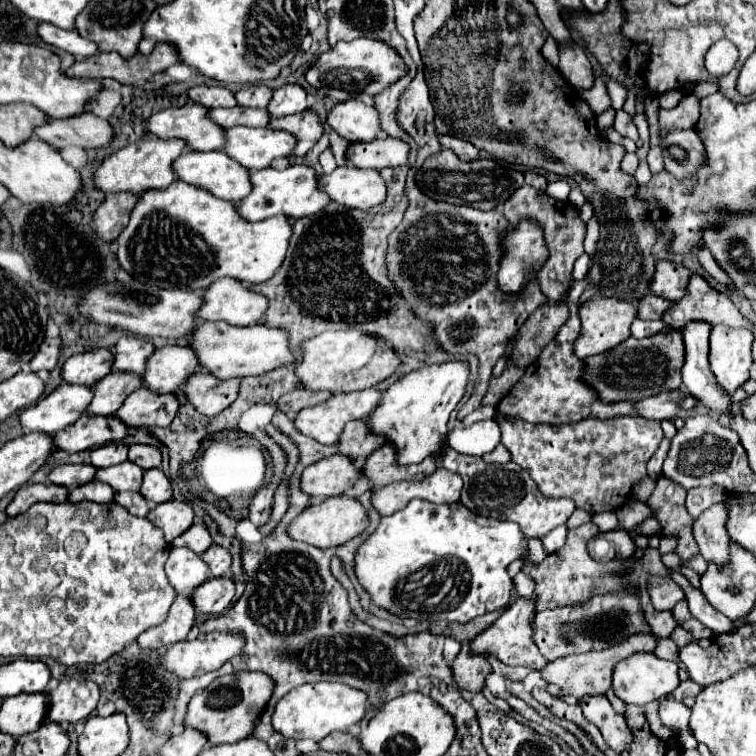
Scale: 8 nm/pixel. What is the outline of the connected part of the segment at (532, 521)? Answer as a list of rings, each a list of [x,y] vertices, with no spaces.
[[[447,448],[443,452],[443,468],[461,474],[463,506],[467,506],[471,512],[481,514],[481,516],[517,522],[521,532],[525,534],[525,538],[543,538],[547,532],[551,532],[559,524],[565,524],[567,518],[575,510],[575,506],[573,506],[573,502],[569,502],[569,498],[559,498],[559,500],[541,498],[541,494],[537,494],[537,484],[515,462],[487,464],[487,462],[483,462],[483,458],[469,458],[465,454],[459,454],[459,452],[453,452],[451,448]]]

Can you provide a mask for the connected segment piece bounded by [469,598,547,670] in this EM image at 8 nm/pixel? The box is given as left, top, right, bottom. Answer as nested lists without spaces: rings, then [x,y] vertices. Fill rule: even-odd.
[[[517,598],[487,630],[483,630],[479,636],[475,636],[471,640],[471,648],[469,652],[473,656],[477,654],[485,654],[485,656],[497,656],[503,664],[507,666],[527,666],[531,670],[541,670],[547,660],[541,656],[541,652],[537,650],[535,642],[533,642],[533,630],[529,626],[529,620],[535,616],[533,610],[533,600],[525,600],[525,598]]]

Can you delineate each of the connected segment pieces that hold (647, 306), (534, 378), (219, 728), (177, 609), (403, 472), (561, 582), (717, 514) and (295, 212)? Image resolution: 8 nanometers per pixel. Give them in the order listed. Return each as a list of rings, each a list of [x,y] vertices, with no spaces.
[[[645,294],[637,300],[637,318],[641,320],[661,320],[661,314],[673,306],[665,298],[657,298],[655,294]]]
[[[585,276],[579,282],[573,282],[573,288],[569,292],[567,298],[571,298],[569,302],[569,310],[571,316],[567,320],[567,324],[557,332],[557,338],[553,342],[549,342],[543,348],[537,360],[533,362],[533,366],[529,366],[529,370],[525,370],[523,378],[519,378],[519,382],[509,390],[509,394],[499,402],[497,406],[497,416],[505,418],[505,420],[525,420],[531,424],[569,424],[569,422],[577,422],[583,418],[613,418],[613,416],[637,416],[635,410],[635,402],[615,402],[615,404],[603,404],[599,402],[597,394],[593,394],[593,390],[589,390],[587,386],[583,386],[585,382],[581,382],[581,360],[577,360],[577,356],[573,354],[573,342],[579,334],[579,318],[577,318],[577,300],[583,294],[583,290],[589,286],[589,278]]]
[[[241,672],[215,678],[209,684],[209,688],[197,692],[191,698],[187,714],[183,718],[183,726],[203,732],[207,740],[215,746],[225,742],[239,742],[249,736],[249,730],[253,730],[253,722],[257,722],[257,718],[261,716],[271,694],[273,694],[273,680],[265,678],[265,674]]]
[[[181,594],[175,598],[167,614],[167,620],[153,630],[145,630],[145,634],[137,638],[137,644],[143,646],[145,650],[153,650],[153,648],[157,650],[163,646],[177,644],[187,638],[193,624],[195,624],[195,606],[193,602],[189,602],[187,594]]]
[[[381,446],[365,460],[361,474],[373,484],[373,488],[381,488],[399,480],[421,480],[423,476],[433,474],[435,468],[435,462],[421,462],[417,466],[397,466],[397,462],[393,462],[393,450],[389,450],[389,446]]]
[[[583,524],[575,530],[569,530],[567,534],[567,542],[565,546],[547,556],[543,562],[539,564],[525,564],[521,570],[535,580],[535,602],[537,602],[537,612],[545,610],[545,608],[557,608],[557,606],[573,606],[577,602],[587,602],[593,594],[601,594],[601,592],[613,592],[613,590],[623,590],[627,582],[633,582],[637,587],[639,598],[644,612],[645,621],[650,626],[652,633],[659,636],[659,638],[669,637],[676,627],[676,622],[673,618],[672,611],[657,611],[652,605],[647,586],[649,580],[653,576],[671,576],[669,568],[663,566],[661,562],[661,555],[668,551],[675,551],[677,547],[677,538],[674,536],[660,537],[660,545],[658,548],[647,548],[645,550],[645,558],[641,564],[633,566],[629,572],[621,572],[621,574],[613,574],[615,570],[619,570],[623,566],[621,560],[617,562],[607,562],[607,564],[599,564],[593,562],[593,558],[589,558],[587,548],[585,548],[585,540],[597,536],[599,530],[597,526]]]
[[[713,504],[693,524],[693,536],[707,564],[719,568],[729,564],[729,536],[725,534],[725,504]]]
[[[289,166],[285,170],[275,170],[275,168],[263,168],[263,170],[253,170],[249,176],[253,190],[249,198],[241,200],[237,204],[237,214],[247,220],[247,222],[259,222],[277,214],[283,214],[291,220],[295,218],[305,218],[309,214],[315,214],[323,210],[329,204],[329,198],[317,190],[317,178],[315,172],[307,166]]]

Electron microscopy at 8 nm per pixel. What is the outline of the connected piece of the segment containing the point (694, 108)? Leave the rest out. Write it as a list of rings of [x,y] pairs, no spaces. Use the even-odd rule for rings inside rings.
[[[687,94],[675,108],[659,110],[659,126],[661,134],[671,128],[693,128],[699,118],[699,98],[695,94]]]

